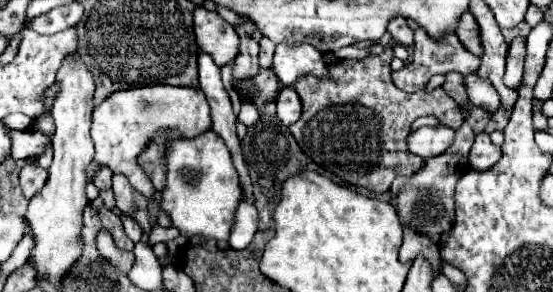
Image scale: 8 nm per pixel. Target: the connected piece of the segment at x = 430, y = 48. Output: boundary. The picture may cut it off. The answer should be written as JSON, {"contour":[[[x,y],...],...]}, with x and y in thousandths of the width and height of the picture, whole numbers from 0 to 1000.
{"contour":[[[754,96],[750,103],[750,185],[747,185],[747,212],[740,226],[729,226],[725,240],[711,247],[711,281],[729,315],[754,315],[754,308],[765,308],[772,295],[779,260],[808,253],[816,240],[826,240],[834,253],[863,247],[866,240],[866,199],[852,192],[852,178],[844,178],[837,164],[837,151],[830,151],[830,130],[823,116],[805,123],[801,137],[783,137],[779,123],[772,123],[772,110],[765,96]]]}

